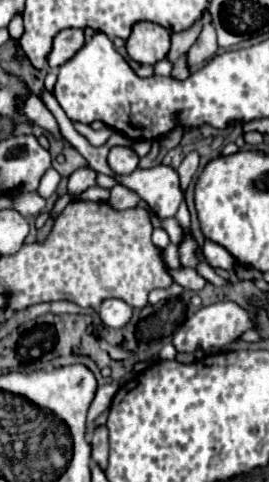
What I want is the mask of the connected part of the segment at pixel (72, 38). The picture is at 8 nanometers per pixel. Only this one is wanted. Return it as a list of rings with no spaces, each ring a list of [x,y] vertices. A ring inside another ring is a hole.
[[[63,29],[63,31],[59,31],[55,41],[53,41],[53,49],[49,53],[49,67],[61,67],[83,45],[85,45],[85,35],[83,35],[81,29]]]

